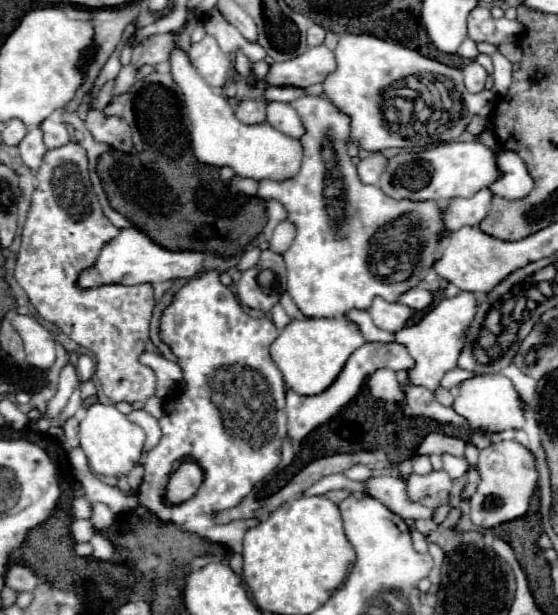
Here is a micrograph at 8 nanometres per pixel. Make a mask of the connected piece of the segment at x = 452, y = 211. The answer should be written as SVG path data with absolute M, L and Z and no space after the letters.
M482 188L472 198L450 198L442 206L444 232L450 234L462 226L478 226L490 210L490 200L492 192L488 188Z

